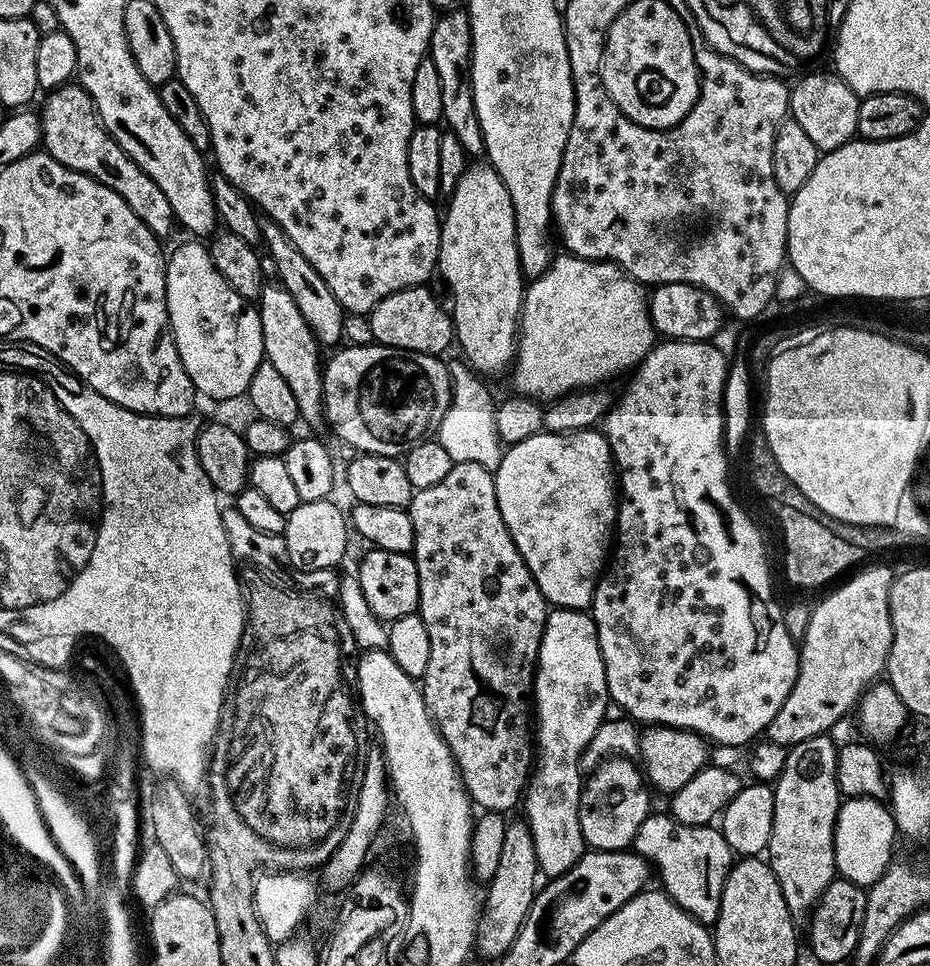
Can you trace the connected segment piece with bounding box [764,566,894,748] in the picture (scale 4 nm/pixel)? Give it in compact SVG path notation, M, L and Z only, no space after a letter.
M884 566L870 568L844 583L811 609L808 630L799 645L798 678L786 702L764 731L765 739L769 743L789 748L808 738L829 733L834 724L859 705L864 692L885 673L893 644L892 615L888 604L893 579L894 572Z

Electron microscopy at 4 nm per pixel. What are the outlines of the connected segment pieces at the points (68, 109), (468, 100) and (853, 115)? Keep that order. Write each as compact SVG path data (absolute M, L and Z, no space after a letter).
M69 82L61 88L51 89L45 96L48 97L44 100L44 109L38 112L43 151L62 162L62 166L86 174L114 190L114 194L118 194L118 198L122 198L126 206L142 218L155 236L167 238L174 229L174 217L170 202L166 202L166 194L158 190L158 182L142 171L105 130L88 91L79 83Z
M448 10L435 17L428 56L434 62L434 70L438 70L438 82L442 86L443 123L456 135L458 142L462 142L469 157L483 157L484 135L478 122L472 89L472 22L467 11Z
M812 72L802 77L790 92L791 119L802 126L802 131L821 153L832 152L857 135L858 106L861 101L861 97L845 80L829 72Z

